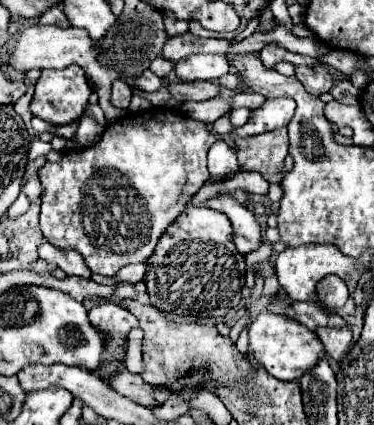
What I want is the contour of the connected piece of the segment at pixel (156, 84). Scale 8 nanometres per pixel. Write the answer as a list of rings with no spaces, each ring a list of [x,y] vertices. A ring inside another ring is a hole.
[[[149,69],[143,75],[139,75],[139,79],[133,79],[131,83],[135,83],[143,91],[159,91],[161,87],[165,87],[163,79],[157,77],[157,75],[153,75]]]

